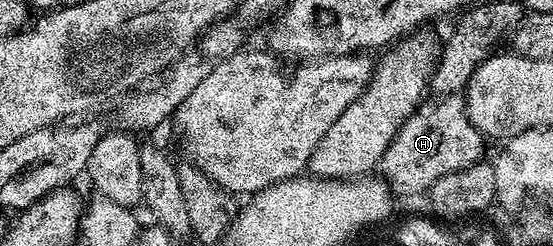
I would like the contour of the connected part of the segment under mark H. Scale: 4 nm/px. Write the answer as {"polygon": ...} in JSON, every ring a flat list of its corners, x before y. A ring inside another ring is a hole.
{"polygon":[[440,96,436,105,420,104,412,117,397,131,389,143,377,169,382,180,396,194,426,194,437,179,470,165,480,164,485,138,473,127,467,117,466,102,462,96]]}

